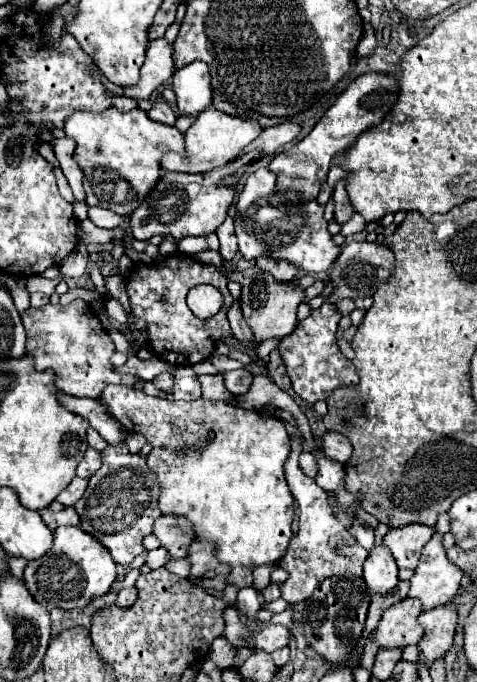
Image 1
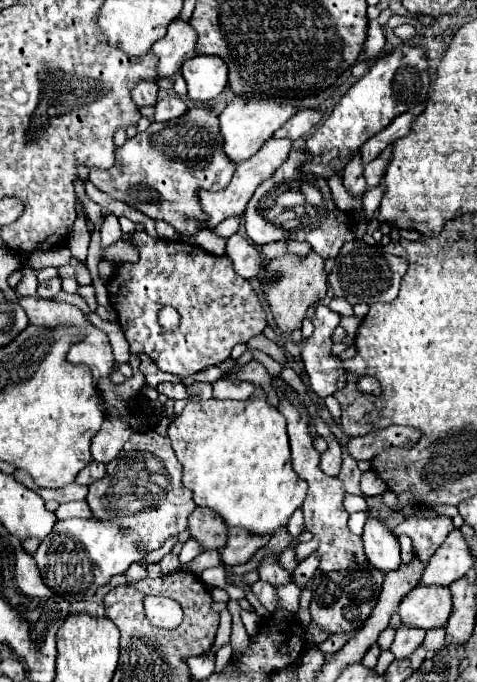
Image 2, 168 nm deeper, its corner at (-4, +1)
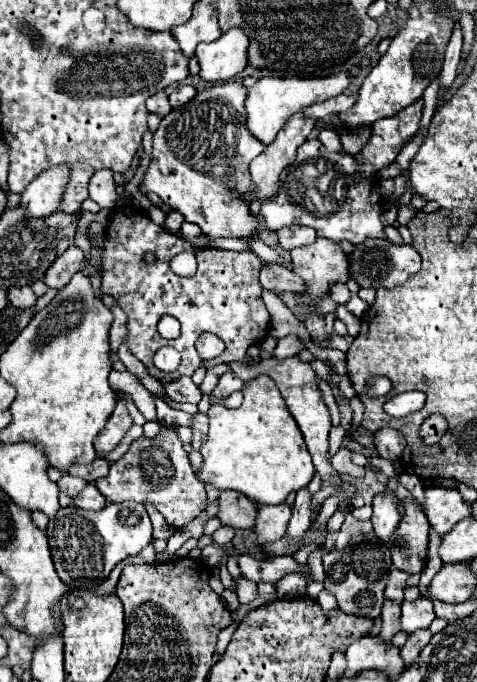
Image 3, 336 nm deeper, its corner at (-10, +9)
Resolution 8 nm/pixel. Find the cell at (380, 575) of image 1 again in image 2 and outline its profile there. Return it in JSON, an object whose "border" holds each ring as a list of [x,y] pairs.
{"border":[[[369,517],[365,523],[363,547],[369,563],[373,563],[373,567],[383,573],[395,571],[395,567],[401,565],[399,541],[391,535],[389,527],[375,517]]]}

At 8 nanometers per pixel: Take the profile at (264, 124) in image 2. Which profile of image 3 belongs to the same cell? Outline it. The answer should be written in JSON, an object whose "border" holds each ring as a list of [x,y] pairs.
{"border":[[[337,73],[337,75],[329,75],[329,77],[321,77],[321,79],[297,79],[297,77],[261,77],[247,93],[245,99],[245,115],[247,115],[247,129],[251,129],[251,135],[255,135],[255,139],[259,139],[261,143],[269,145],[273,143],[275,135],[279,133],[279,129],[285,125],[285,121],[299,113],[301,109],[331,99],[339,93],[343,93],[349,85],[349,75],[347,73]]]}

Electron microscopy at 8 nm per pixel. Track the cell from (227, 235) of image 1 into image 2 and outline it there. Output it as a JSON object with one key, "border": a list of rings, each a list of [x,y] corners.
{"border":[[[241,235],[227,239],[227,257],[233,261],[235,271],[247,281],[259,277],[259,271],[265,267],[265,259],[257,251],[257,247],[253,247]]]}

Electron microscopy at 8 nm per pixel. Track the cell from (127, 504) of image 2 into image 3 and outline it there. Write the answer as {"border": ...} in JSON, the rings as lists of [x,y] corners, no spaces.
{"border":[[[161,425],[161,431],[155,437],[139,437],[135,439],[127,453],[111,463],[111,471],[107,477],[97,479],[95,487],[109,503],[119,501],[137,501],[151,503],[167,521],[167,525],[181,529],[189,521],[193,521],[205,507],[205,485],[195,477],[191,461],[179,441],[179,435],[173,427]]]}

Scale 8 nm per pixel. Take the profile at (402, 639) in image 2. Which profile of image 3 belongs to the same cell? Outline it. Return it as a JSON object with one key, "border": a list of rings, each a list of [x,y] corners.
{"border":[[[417,599],[413,603],[403,603],[401,605],[401,631],[411,635],[419,629],[427,629],[431,621],[435,619],[433,613],[433,603],[429,599]]]}

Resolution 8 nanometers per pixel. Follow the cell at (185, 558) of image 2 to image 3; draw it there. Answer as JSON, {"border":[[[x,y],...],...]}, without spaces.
{"border":[[[219,527],[213,535],[211,535],[211,539],[215,541],[215,543],[221,543],[221,545],[225,545],[225,543],[231,543],[231,539],[233,539],[233,535],[235,535],[235,529],[233,527]]]}

